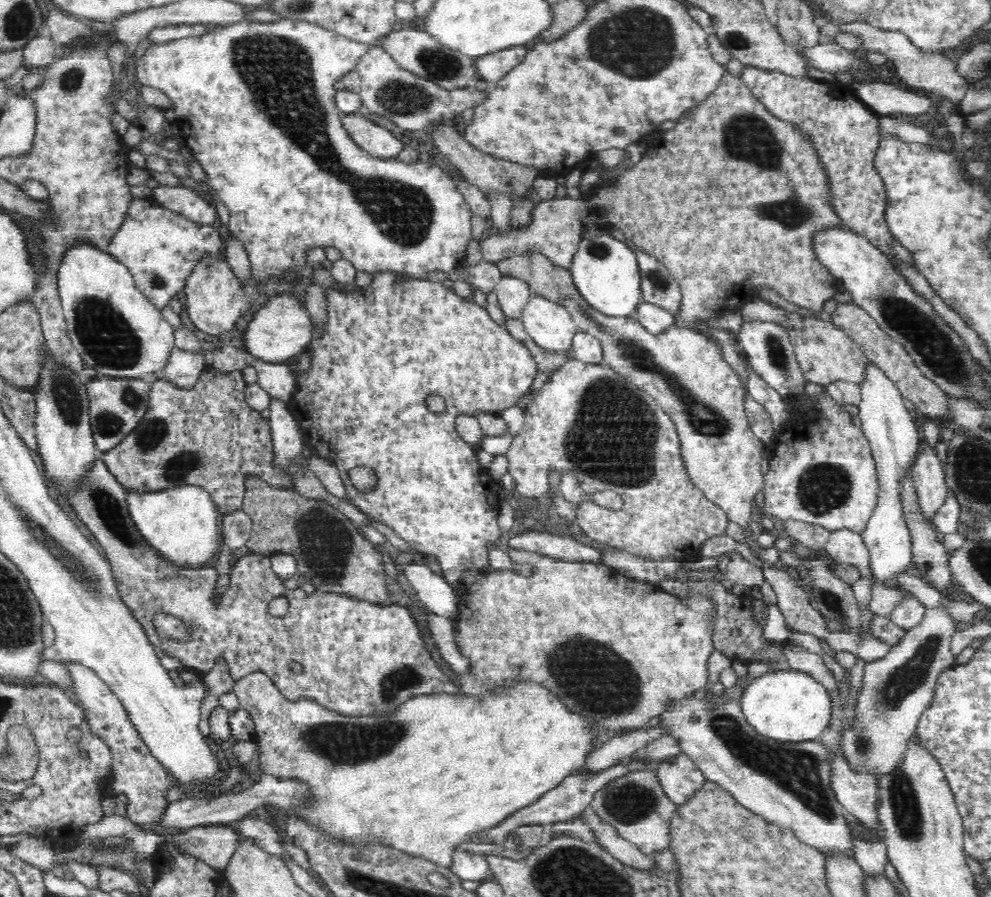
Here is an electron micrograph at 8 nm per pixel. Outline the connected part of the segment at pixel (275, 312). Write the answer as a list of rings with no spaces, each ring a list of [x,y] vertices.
[[[282,293],[269,297],[269,301],[260,308],[244,330],[244,346],[249,354],[266,363],[283,363],[298,356],[313,340],[313,326],[304,302],[298,301],[297,294]]]

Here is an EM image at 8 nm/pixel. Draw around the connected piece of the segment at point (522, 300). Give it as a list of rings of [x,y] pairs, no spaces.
[[[503,275],[494,287],[500,306],[507,318],[521,319],[522,312],[531,297],[529,284],[522,279]]]

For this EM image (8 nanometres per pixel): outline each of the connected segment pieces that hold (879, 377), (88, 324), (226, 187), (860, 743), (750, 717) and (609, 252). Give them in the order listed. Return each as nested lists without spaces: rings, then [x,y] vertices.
[[[869,362],[866,378],[859,386],[861,399],[857,404],[858,416],[864,437],[872,449],[880,486],[877,506],[860,535],[870,553],[869,563],[870,571],[874,573],[873,582],[882,587],[893,586],[897,578],[895,575],[909,573],[911,570],[912,537],[904,521],[904,509],[900,503],[900,484],[904,474],[913,466],[922,444],[919,429],[916,428],[910,412],[902,403],[902,393],[877,365]]]
[[[84,243],[70,248],[68,254],[66,254],[64,259],[62,259],[60,267],[58,267],[57,270],[57,289],[60,296],[63,314],[66,318],[65,322],[67,323],[69,338],[71,339],[74,348],[80,354],[80,357],[84,358],[84,362],[86,361],[86,358],[90,358],[90,360],[92,360],[92,364],[89,366],[92,366],[92,369],[98,374],[98,376],[118,379],[144,378],[144,374],[148,374],[148,372],[155,374],[156,370],[162,371],[167,366],[169,358],[172,355],[172,351],[176,347],[172,326],[166,322],[164,316],[161,314],[161,310],[157,309],[149,298],[144,297],[144,294],[138,291],[138,287],[135,285],[135,280],[131,275],[130,269],[124,266],[124,264],[119,263],[116,259],[114,259],[114,257],[112,257],[112,255],[110,255],[110,253],[100,251],[98,248]]]
[[[277,20],[273,22],[238,22],[236,24],[229,24],[228,26],[220,26],[214,28],[214,30],[208,30],[200,36],[189,36],[185,39],[178,39],[170,41],[169,43],[152,43],[144,52],[144,55],[137,60],[133,65],[132,69],[136,76],[136,80],[141,84],[141,86],[150,86],[158,90],[162,90],[170,98],[171,103],[166,106],[167,110],[170,112],[171,118],[173,121],[178,122],[181,125],[181,135],[183,136],[183,142],[185,142],[186,147],[192,154],[192,158],[198,161],[198,164],[202,166],[204,172],[206,173],[207,184],[218,192],[220,200],[228,206],[229,210],[229,232],[234,234],[239,240],[241,240],[245,246],[245,249],[248,250],[247,254],[249,256],[249,261],[251,264],[251,272],[254,275],[254,286],[264,286],[268,283],[274,275],[282,275],[282,272],[296,272],[300,270],[304,264],[306,264],[306,248],[310,246],[334,246],[340,250],[342,258],[350,261],[354,268],[357,271],[361,270],[364,272],[372,273],[373,275],[376,272],[382,271],[396,271],[398,273],[409,274],[414,279],[428,279],[428,274],[434,272],[434,270],[442,270],[444,272],[449,272],[453,268],[457,268],[463,262],[463,259],[466,256],[466,248],[472,240],[471,225],[472,224],[472,214],[470,207],[466,204],[460,189],[456,187],[456,181],[454,177],[450,175],[444,168],[441,168],[438,164],[429,164],[426,162],[414,162],[406,163],[400,161],[399,159],[382,159],[374,156],[370,156],[362,147],[358,146],[354,142],[353,138],[350,138],[349,132],[343,127],[342,124],[342,113],[337,109],[335,105],[335,96],[337,90],[334,89],[333,84],[336,84],[336,81],[340,80],[342,76],[348,75],[350,71],[353,71],[358,64],[358,61],[361,59],[361,56],[371,47],[371,44],[364,44],[363,42],[358,42],[352,40],[351,38],[340,36],[336,32],[328,30],[318,24],[302,22],[302,20]]]
[[[928,608],[923,619],[905,632],[903,638],[890,647],[890,652],[872,662],[867,662],[863,668],[861,692],[855,702],[853,720],[855,727],[848,727],[841,732],[840,751],[844,752],[845,759],[854,769],[866,770],[872,777],[882,777],[896,771],[902,764],[903,754],[906,752],[910,738],[915,730],[920,717],[928,710],[934,698],[938,675],[945,668],[955,664],[955,657],[950,651],[950,640],[958,622],[953,620],[946,608]]]
[[[796,669],[773,670],[759,677],[753,677],[746,688],[742,690],[739,697],[742,714],[754,727],[758,734],[768,739],[779,740],[786,743],[801,743],[818,738],[832,720],[832,699],[824,685],[817,683],[808,673]]]
[[[610,234],[582,238],[568,269],[586,303],[603,314],[630,317],[643,302],[636,250],[627,242],[614,239]]]

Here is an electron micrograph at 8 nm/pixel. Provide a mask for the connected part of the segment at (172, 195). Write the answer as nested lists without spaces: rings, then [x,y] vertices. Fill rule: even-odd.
[[[158,185],[152,189],[152,198],[164,208],[185,216],[198,224],[211,225],[216,220],[216,208],[210,206],[200,194],[190,187]]]

